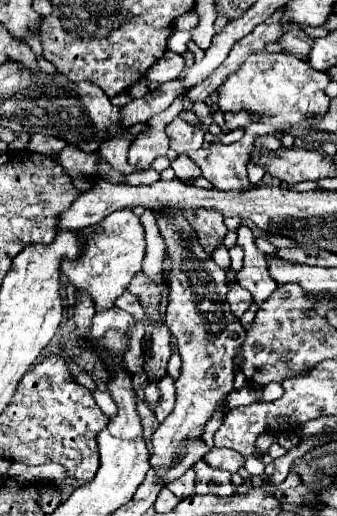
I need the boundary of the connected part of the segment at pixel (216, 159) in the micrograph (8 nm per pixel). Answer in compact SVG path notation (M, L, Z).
M250 123L244 137L236 143L224 145L220 141L212 141L208 149L198 149L190 157L202 167L202 175L220 191L232 191L232 189L254 189L254 185L248 181L246 165L248 155L254 143L256 135L276 135L278 131L284 131L288 127L268 127L262 123Z

